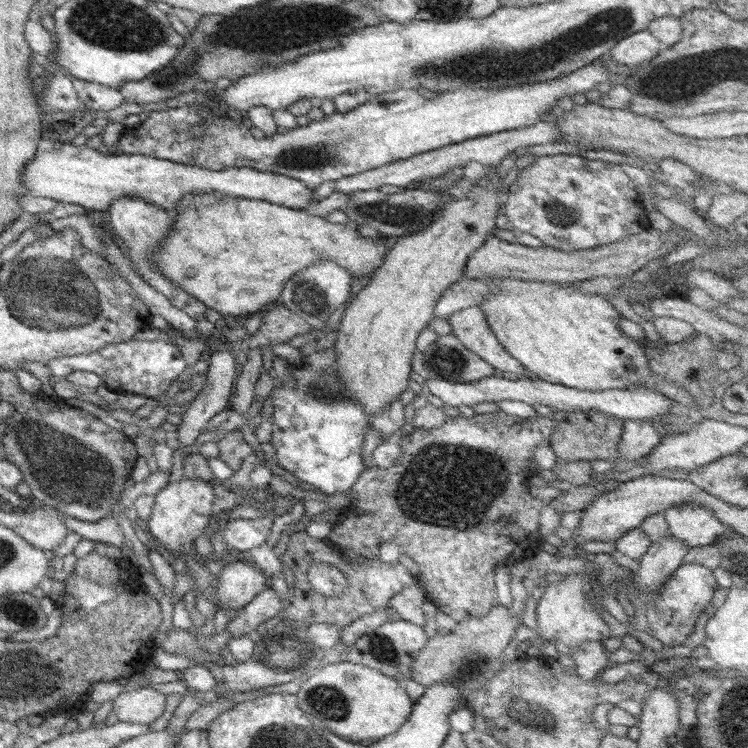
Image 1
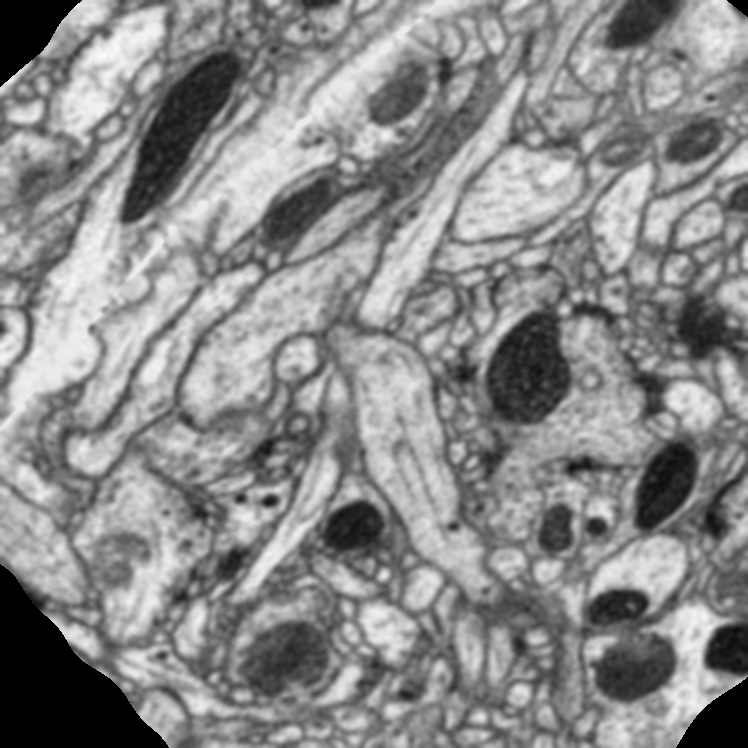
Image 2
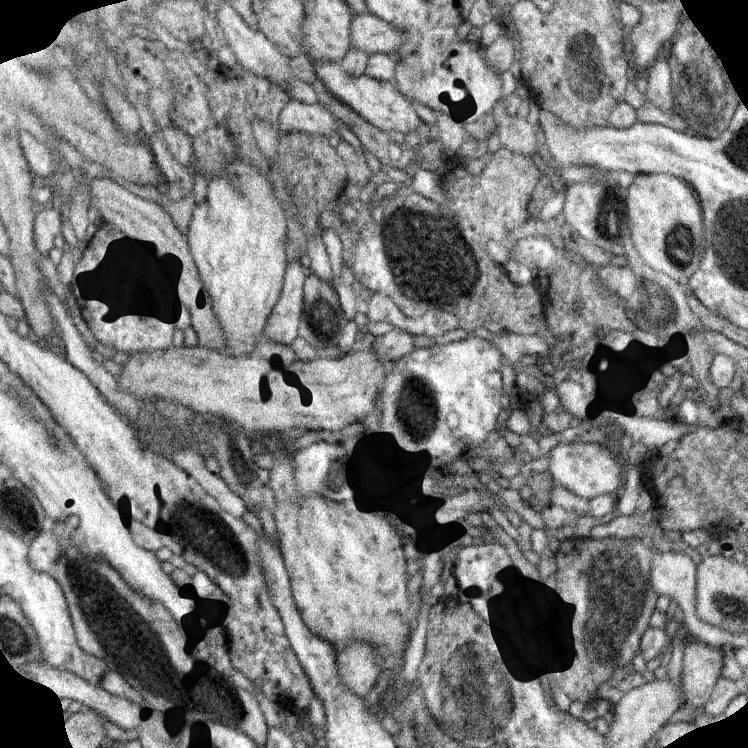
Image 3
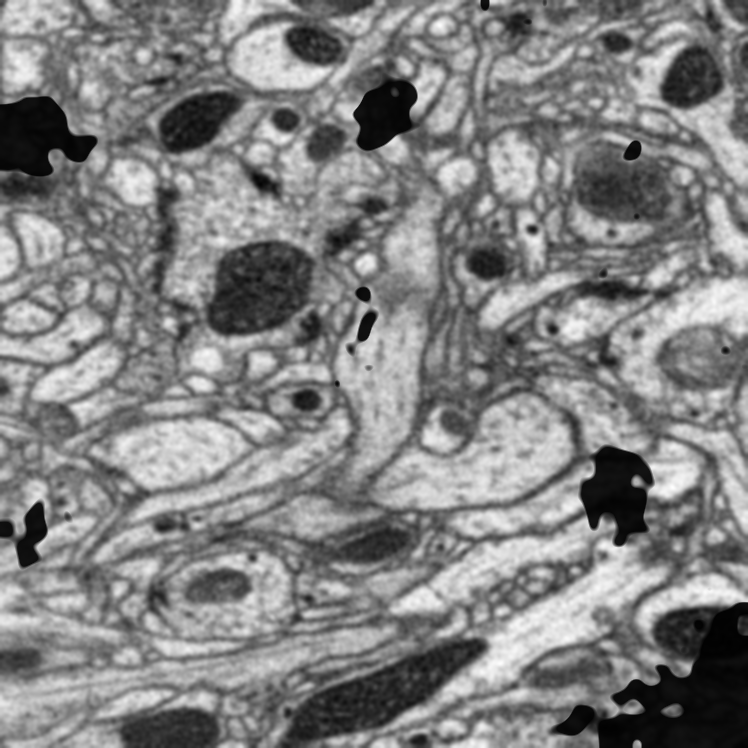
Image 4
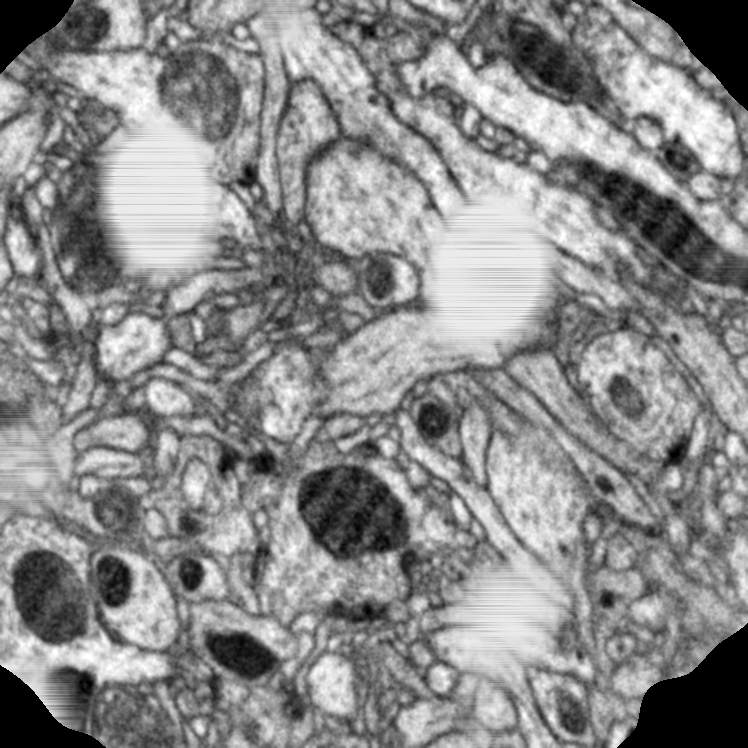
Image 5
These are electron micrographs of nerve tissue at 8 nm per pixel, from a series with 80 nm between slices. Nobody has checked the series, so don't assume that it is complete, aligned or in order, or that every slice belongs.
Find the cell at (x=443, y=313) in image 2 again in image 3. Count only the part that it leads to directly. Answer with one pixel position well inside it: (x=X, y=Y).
(x=324, y=318)

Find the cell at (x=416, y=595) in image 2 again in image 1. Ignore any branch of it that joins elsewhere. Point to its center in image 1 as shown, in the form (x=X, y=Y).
(x=239, y=535)

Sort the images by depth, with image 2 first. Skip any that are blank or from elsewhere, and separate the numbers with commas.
2, 4, 5, 1, 3

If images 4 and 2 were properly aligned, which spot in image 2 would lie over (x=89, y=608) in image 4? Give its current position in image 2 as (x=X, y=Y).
(x=487, y=14)

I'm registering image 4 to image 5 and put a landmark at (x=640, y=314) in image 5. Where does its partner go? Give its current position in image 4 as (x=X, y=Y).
(x=300, y=636)

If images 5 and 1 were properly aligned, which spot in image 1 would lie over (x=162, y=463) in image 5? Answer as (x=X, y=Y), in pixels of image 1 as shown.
(x=284, y=586)

